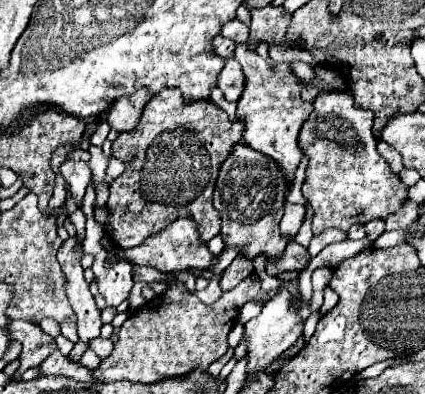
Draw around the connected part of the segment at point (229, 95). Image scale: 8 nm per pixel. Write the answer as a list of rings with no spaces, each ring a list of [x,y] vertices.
[[[228,59],[224,69],[220,71],[218,87],[222,89],[222,93],[228,101],[238,101],[238,95],[242,93],[242,87],[244,87],[244,79],[242,79],[242,71],[234,59]]]

